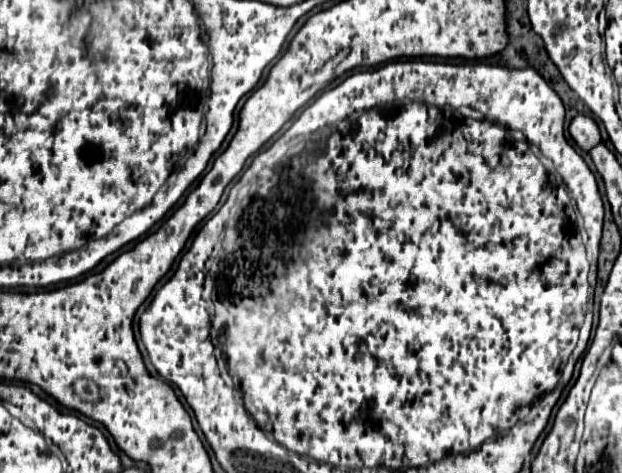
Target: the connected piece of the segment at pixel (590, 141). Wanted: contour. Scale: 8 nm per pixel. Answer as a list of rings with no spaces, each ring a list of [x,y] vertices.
[[[577,115],[571,125],[569,125],[569,133],[575,139],[575,143],[583,149],[583,151],[591,151],[593,145],[601,143],[601,135],[599,135],[599,127],[597,123],[587,117],[587,115]]]

